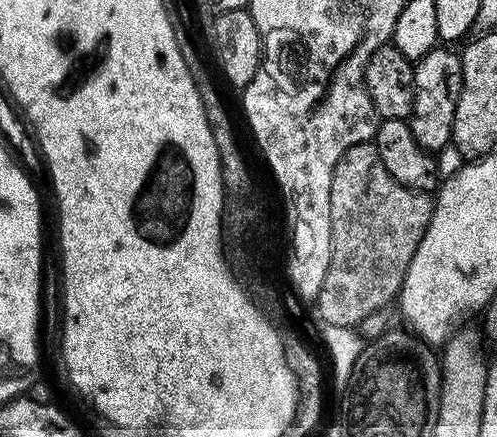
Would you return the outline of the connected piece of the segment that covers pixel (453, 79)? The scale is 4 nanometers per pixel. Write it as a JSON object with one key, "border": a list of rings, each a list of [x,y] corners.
{"border":[[[435,45],[414,63],[414,104],[408,122],[412,137],[426,151],[437,153],[451,146],[454,138],[456,105],[460,101],[460,89],[464,81],[462,57],[457,50],[446,45]]]}

